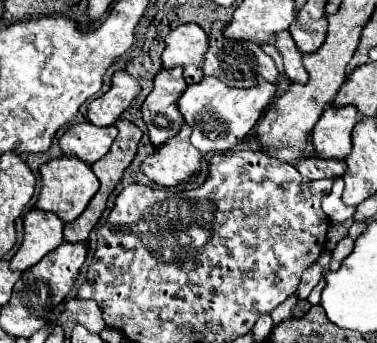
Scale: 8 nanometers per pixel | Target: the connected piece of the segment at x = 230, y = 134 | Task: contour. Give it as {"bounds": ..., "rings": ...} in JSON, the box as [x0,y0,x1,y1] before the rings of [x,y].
{"bounds":[179,77,277,153],"rings":[[[205,77],[201,83],[189,85],[179,99],[179,109],[185,117],[185,123],[191,125],[193,129],[191,143],[201,153],[225,153],[235,149],[249,135],[249,131],[259,121],[263,111],[271,105],[275,93],[277,85],[267,83],[265,79],[261,79],[251,89],[229,87],[227,83],[215,77]]]}

